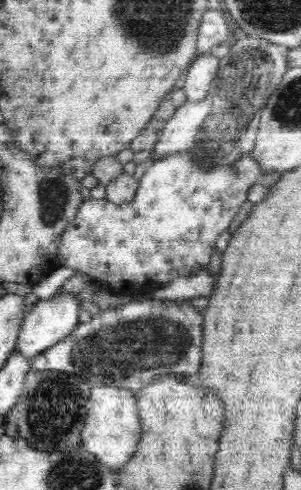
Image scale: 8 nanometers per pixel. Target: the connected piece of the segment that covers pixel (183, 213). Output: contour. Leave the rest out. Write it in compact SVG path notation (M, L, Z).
M189 150L154 159L140 179L131 202L117 205L106 198L89 198L79 205L79 213L75 213L63 231L57 259L62 266L87 275L96 287L113 293L127 284L167 283L194 277L210 263L216 251L211 245L216 245L221 232L229 229L241 205L247 201L253 183L261 182L265 174L252 153L241 156L234 164L212 168L199 166Z

